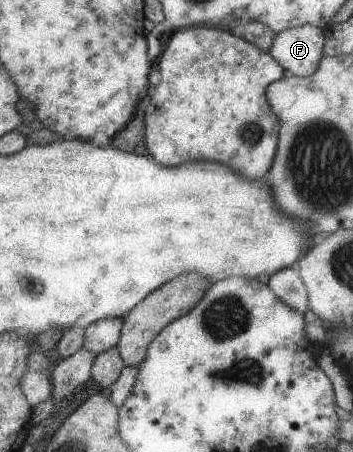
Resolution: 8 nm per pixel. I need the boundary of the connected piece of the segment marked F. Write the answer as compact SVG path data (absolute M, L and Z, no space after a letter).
M311 24L279 32L269 50L288 74L312 76L325 56L326 31Z

